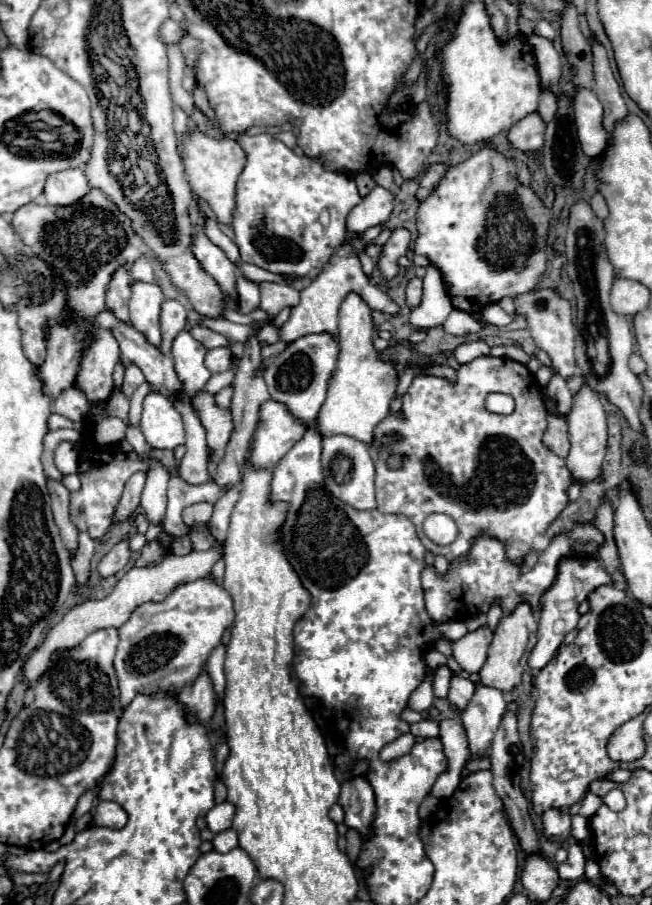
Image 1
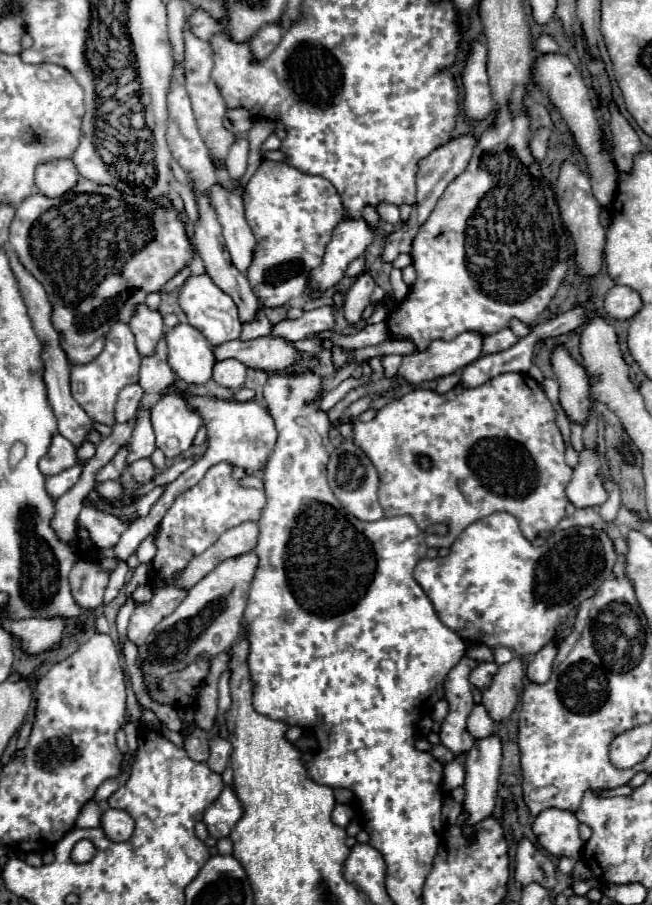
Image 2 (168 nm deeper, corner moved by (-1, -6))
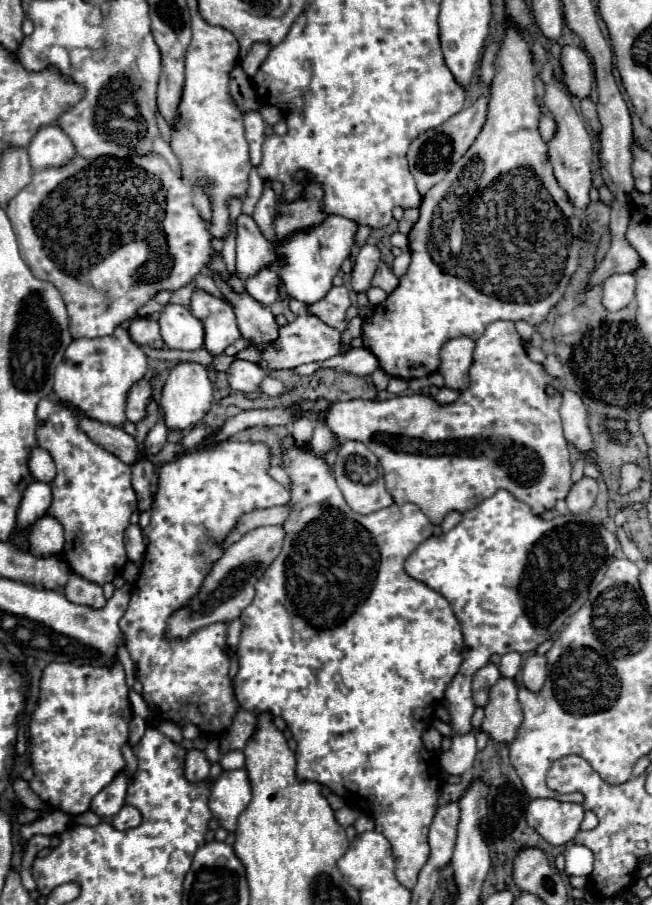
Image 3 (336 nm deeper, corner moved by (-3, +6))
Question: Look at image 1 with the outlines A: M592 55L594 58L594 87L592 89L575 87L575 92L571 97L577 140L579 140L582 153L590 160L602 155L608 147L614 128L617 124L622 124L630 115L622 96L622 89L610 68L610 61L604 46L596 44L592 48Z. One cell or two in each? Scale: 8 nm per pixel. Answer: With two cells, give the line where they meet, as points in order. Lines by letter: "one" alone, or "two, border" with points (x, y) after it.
A: two, border (592, 89), (602, 107), (602, 125), (610, 137)

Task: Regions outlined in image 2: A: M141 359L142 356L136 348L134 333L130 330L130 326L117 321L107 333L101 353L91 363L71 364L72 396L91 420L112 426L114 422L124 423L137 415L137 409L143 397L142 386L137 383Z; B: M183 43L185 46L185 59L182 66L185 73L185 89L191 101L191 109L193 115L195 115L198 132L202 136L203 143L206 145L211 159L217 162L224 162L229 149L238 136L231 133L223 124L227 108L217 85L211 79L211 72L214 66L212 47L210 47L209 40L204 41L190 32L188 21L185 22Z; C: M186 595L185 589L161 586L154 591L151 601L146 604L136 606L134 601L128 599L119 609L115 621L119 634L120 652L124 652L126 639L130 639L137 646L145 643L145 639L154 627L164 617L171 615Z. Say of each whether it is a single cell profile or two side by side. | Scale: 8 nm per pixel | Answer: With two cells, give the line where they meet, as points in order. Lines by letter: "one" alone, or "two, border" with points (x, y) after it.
A: two, border (136, 382), (126, 384), (117, 394), (113, 410), (115, 421)
B: one
C: two, border (136, 606), (128, 619), (126, 628), (127, 638)

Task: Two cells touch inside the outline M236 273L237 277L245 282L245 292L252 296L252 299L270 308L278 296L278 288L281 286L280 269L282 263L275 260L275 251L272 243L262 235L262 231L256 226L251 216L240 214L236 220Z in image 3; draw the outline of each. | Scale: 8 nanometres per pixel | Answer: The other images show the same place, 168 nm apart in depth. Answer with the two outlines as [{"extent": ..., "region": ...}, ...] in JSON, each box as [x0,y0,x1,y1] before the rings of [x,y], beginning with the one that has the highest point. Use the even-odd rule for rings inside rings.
[{"extent":[236,214,275,282],"region":[[[240,214],[236,220],[236,273],[246,282],[275,262],[272,243],[262,235],[251,216]]]},{"extent":[245,262,282,308],"region":[[[273,262],[271,267],[262,269],[258,274],[245,282],[245,292],[252,296],[252,299],[270,308],[278,296],[278,288],[281,286],[280,269],[282,263]]]}]

